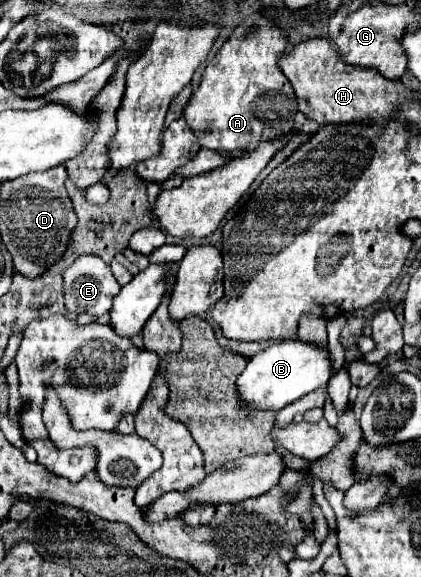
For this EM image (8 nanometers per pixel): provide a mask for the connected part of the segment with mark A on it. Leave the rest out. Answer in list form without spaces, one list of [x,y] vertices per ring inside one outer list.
[[[251,18],[243,20],[241,26],[235,28],[229,40],[219,48],[219,52],[207,64],[199,88],[193,92],[191,100],[183,110],[183,118],[197,136],[199,144],[203,148],[211,148],[225,154],[253,152],[261,142],[287,138],[295,124],[295,114],[297,114],[297,96],[293,92],[293,86],[277,66],[277,58],[283,52],[287,52],[285,34],[279,32],[279,28],[259,28],[255,36],[247,36],[247,24],[251,24]]]

